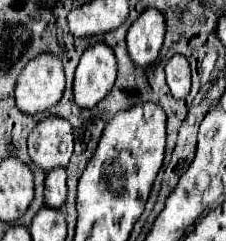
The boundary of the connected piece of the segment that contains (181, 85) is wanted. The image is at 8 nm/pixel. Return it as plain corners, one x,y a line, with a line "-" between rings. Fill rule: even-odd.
176,54
166,64
166,84
174,98
186,98
190,92
190,64
184,56

